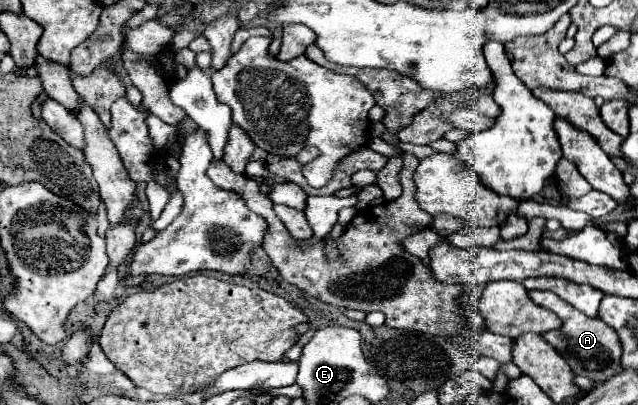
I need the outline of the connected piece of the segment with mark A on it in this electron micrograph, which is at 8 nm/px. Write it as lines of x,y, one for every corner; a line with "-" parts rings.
530,291
528,295
532,297
532,301
542,305
544,309
556,313
558,319
562,321
560,329
542,333
542,337
568,361
570,369
576,375
606,381
618,373
620,345
618,345
618,337
614,335
614,329
610,329
604,321
600,321
596,317
586,317
584,313
578,313
578,309
574,309
572,305
568,305
566,301
562,301
558,295
554,295
550,291

